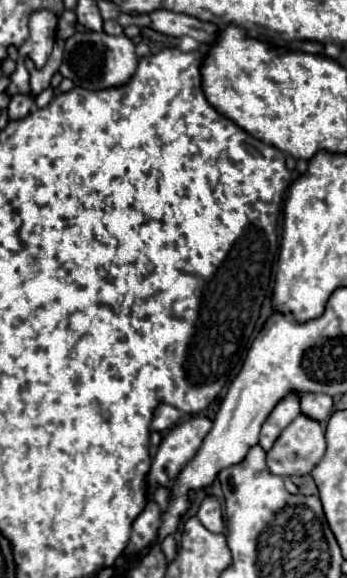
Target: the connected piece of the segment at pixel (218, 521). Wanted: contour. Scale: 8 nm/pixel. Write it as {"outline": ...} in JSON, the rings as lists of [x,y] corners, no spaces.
{"outline":[[[205,496],[203,498],[203,502],[199,506],[199,512],[197,512],[197,518],[211,532],[223,532],[225,530],[223,512],[221,512],[221,506],[219,506],[215,496]]]}

